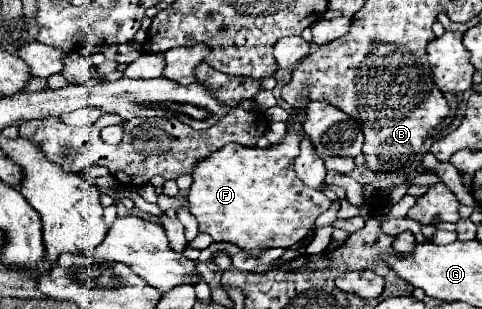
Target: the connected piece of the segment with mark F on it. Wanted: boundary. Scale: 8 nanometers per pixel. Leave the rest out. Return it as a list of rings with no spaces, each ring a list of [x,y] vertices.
[[[295,131],[287,133],[281,145],[269,149],[243,147],[237,143],[227,143],[207,159],[203,159],[193,171],[193,185],[189,189],[189,211],[195,215],[201,233],[209,233],[215,243],[233,243],[249,255],[257,255],[263,249],[291,247],[305,239],[309,229],[315,227],[315,219],[329,209],[331,201],[323,191],[305,187],[293,169],[293,161],[299,151],[299,135]]]

